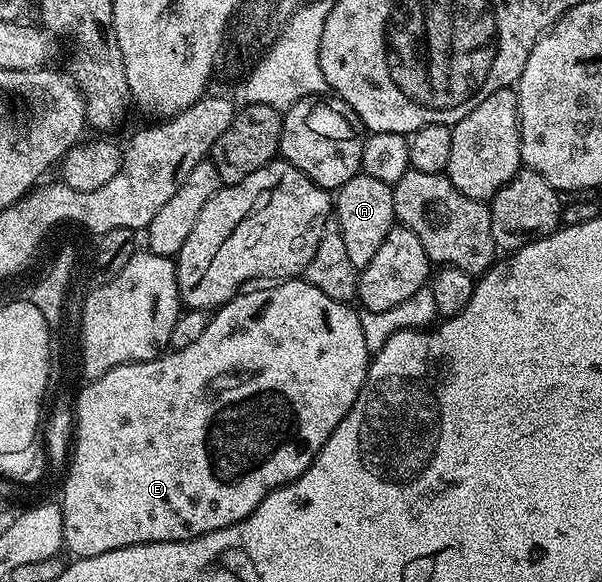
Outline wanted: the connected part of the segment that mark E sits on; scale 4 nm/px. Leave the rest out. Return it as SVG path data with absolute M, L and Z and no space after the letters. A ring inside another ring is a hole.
M278 280L263 286L266 286L263 290L250 288L239 292L229 302L217 307L210 314L208 328L204 328L201 336L188 344L188 348L163 352L147 362L125 362L104 376L87 381L77 391L78 435L74 472L60 486L64 520L62 540L65 549L70 549L75 559L100 556L109 550L143 546L149 542L187 542L189 538L199 538L244 520L262 503L264 496L296 480L309 468L320 448L324 448L328 436L332 436L352 404L356 404L356 396L362 390L372 357L368 344L364 344L364 328L360 328L359 311L353 310L353 305L332 300L332 296L324 296L320 288L305 280Z

